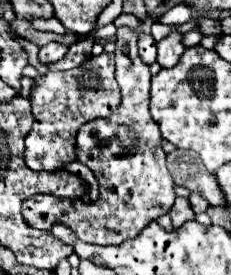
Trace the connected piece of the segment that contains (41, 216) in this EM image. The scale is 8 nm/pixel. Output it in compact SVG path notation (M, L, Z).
M118 28L116 34L116 80L120 84L122 102L106 120L94 120L80 128L76 154L100 182L100 198L96 202L60 200L48 194L36 194L22 204L22 216L28 226L50 230L54 224L68 226L80 240L90 244L122 244L138 236L150 222L170 212L174 204L174 180L166 170L166 154L160 146L162 136L148 112L150 66L138 56L138 34L132 28Z

